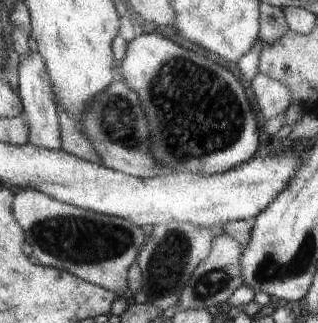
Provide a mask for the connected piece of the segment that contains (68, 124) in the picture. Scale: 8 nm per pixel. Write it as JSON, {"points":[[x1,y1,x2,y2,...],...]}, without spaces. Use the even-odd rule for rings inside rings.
{"points":[[57,95,56,105,58,105,58,115,60,115,60,127,62,127,62,149,60,150,66,151,66,153,70,153,79,159,84,159,89,163,102,164,94,147,76,128,74,119,70,118,59,104]]}

